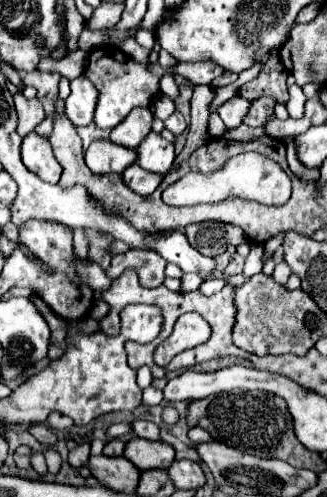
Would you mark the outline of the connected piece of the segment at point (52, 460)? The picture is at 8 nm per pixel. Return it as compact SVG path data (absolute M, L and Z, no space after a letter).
M47 448L43 454L46 464L49 466L49 470L51 470L53 474L57 474L57 472L59 472L59 468L61 468L61 456L59 456L59 452L57 452L55 448Z

